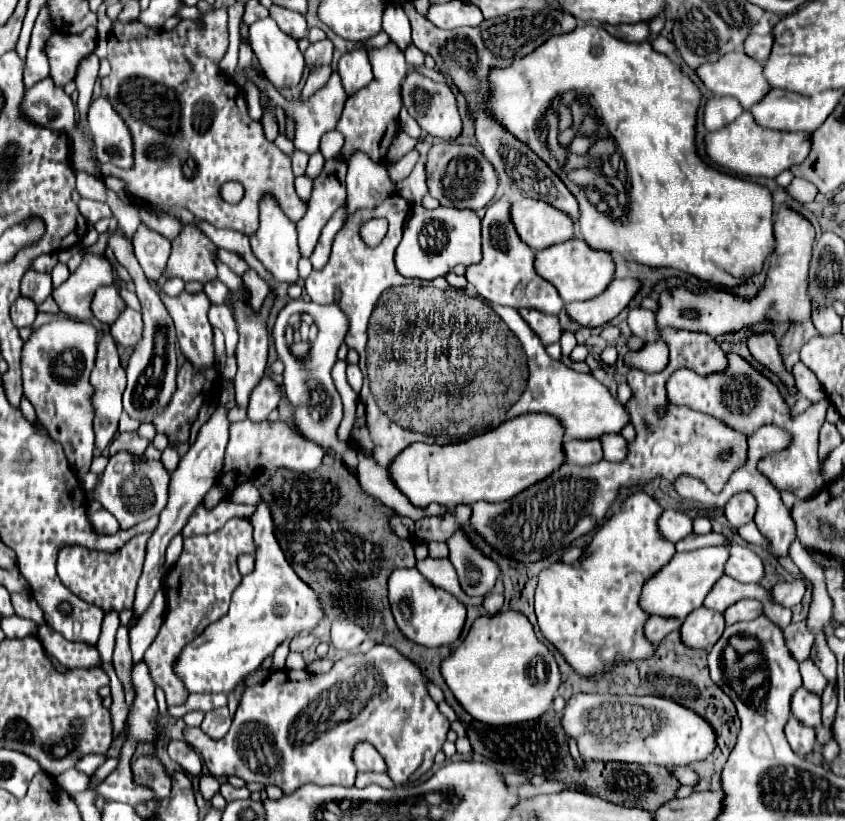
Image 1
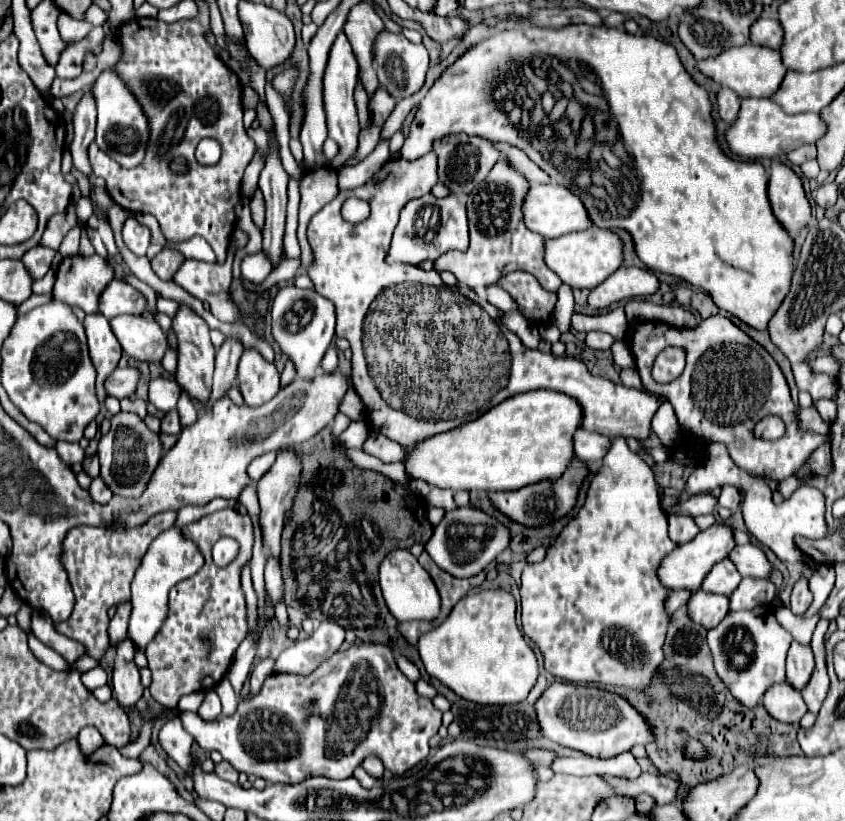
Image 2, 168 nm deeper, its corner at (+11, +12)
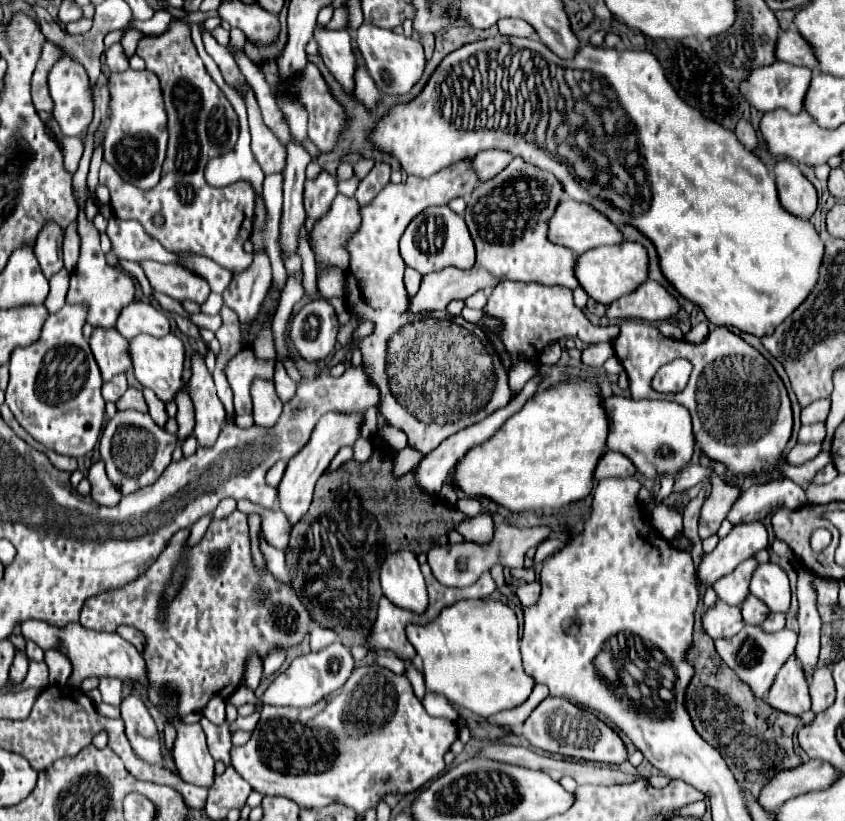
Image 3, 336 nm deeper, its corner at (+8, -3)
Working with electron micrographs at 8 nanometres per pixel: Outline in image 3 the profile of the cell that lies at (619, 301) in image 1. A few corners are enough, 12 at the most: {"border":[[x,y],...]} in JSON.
{"border":[[646,281],[614,301],[610,319],[668,321],[678,299]]}

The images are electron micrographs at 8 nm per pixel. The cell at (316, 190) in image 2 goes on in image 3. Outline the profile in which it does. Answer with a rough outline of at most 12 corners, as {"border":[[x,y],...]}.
{"border":[[338,195],[312,231],[316,259],[346,271],[358,201]]}

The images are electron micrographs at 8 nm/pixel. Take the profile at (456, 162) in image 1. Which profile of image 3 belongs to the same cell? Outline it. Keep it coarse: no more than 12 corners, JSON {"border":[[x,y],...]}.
{"border":[[484,151],[474,157],[480,181],[498,175],[510,161],[508,151]]}

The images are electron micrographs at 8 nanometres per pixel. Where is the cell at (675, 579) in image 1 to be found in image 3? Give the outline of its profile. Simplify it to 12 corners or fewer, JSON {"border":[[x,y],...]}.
{"border":[[762,521],[736,525],[704,555],[696,577],[712,585],[768,549]]}

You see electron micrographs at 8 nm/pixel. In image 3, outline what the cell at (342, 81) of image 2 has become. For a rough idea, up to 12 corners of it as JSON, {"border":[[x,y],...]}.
{"border":[[316,27],[318,51],[342,83],[354,91],[352,37],[346,29]]}

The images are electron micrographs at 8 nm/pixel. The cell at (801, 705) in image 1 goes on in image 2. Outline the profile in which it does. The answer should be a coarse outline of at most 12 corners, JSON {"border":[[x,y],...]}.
{"border":[[793,642],[787,654],[787,682],[797,692],[807,686],[811,648]]}

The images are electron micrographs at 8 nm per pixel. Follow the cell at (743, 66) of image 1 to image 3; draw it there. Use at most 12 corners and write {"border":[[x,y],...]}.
{"border":[[808,67],[754,69],[740,93],[760,111],[800,113]]}

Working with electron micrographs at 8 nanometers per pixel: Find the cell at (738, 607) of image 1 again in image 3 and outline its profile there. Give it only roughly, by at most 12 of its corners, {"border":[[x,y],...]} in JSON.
{"border":[[748,595],[742,603],[742,617],[760,625],[768,615],[766,603]]}

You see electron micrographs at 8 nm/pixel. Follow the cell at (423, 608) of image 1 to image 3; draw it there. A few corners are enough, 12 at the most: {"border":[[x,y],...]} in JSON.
{"border":[[412,551],[384,557],[380,583],[398,607],[424,613],[428,593]]}

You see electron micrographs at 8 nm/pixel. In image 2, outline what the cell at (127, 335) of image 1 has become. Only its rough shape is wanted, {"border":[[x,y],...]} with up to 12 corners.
{"border":[[121,314],[111,330],[129,356],[163,358],[167,342],[157,322]]}

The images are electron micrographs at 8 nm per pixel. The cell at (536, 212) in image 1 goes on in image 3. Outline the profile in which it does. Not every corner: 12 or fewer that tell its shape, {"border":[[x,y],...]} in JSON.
{"border":[[570,197],[552,215],[550,241],[584,251],[624,239],[592,205]]}

